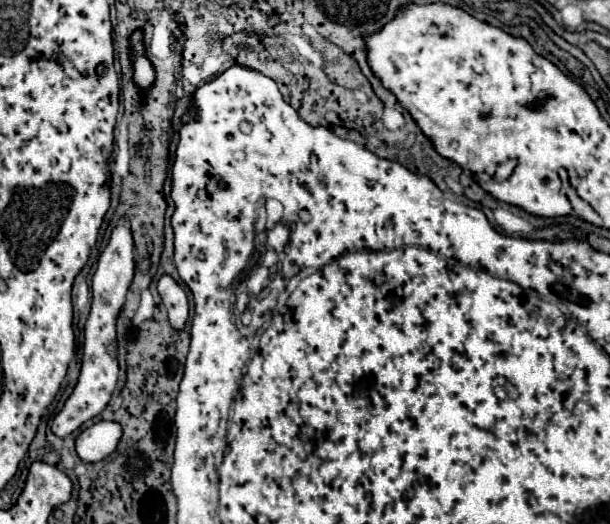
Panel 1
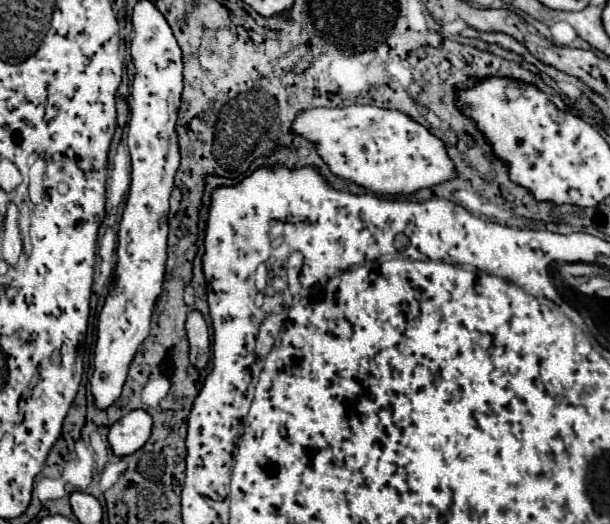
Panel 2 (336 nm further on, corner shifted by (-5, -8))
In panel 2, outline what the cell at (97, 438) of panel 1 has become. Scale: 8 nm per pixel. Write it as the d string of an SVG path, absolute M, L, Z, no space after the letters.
M142 409L130 411L110 427L108 443L112 447L112 453L116 457L132 455L148 441L150 429L152 429L152 417L146 411Z

